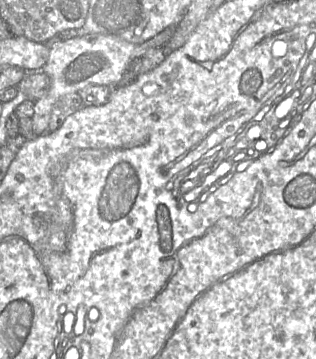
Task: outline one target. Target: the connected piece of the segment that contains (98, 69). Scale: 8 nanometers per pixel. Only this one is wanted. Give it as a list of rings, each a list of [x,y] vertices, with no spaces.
[[[177,25],[170,26],[141,44],[127,42],[117,36],[107,34],[87,34],[55,43],[50,48],[50,55],[43,71],[50,78],[48,93],[34,102],[32,129],[34,136],[40,136],[48,131],[51,110],[54,103],[63,95],[78,92],[88,85],[121,85],[123,74],[129,62],[144,54],[151,48],[163,47],[175,33]]]

